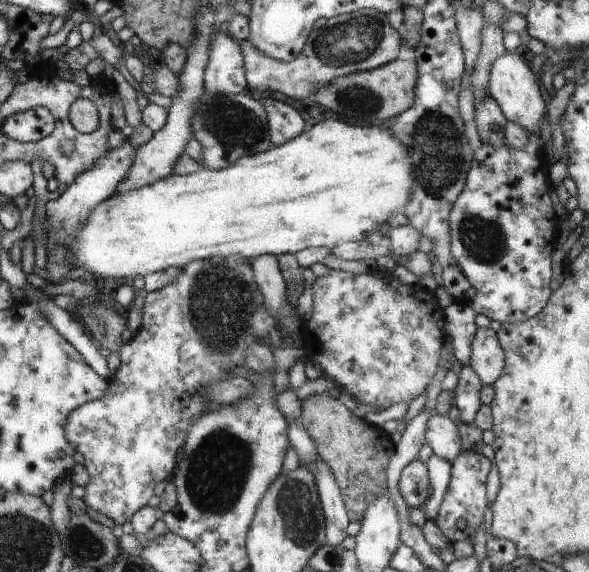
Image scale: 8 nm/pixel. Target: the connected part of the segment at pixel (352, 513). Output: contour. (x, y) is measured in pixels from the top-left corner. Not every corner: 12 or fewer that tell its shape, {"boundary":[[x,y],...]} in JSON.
{"boundary":[[338,399],[302,402],[300,425],[339,485],[350,522],[387,489],[396,451]]}

